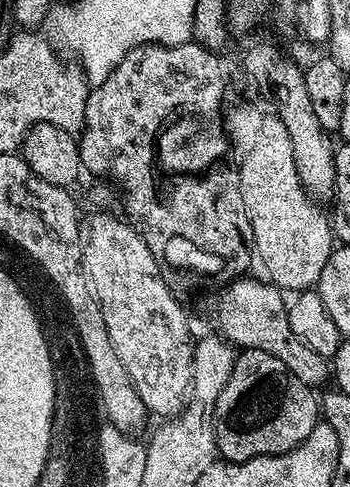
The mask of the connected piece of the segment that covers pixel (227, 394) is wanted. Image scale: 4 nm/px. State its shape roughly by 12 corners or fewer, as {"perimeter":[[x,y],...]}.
{"perimeter":[[240,350],[215,406],[228,463],[284,455],[321,403],[273,353]]}

